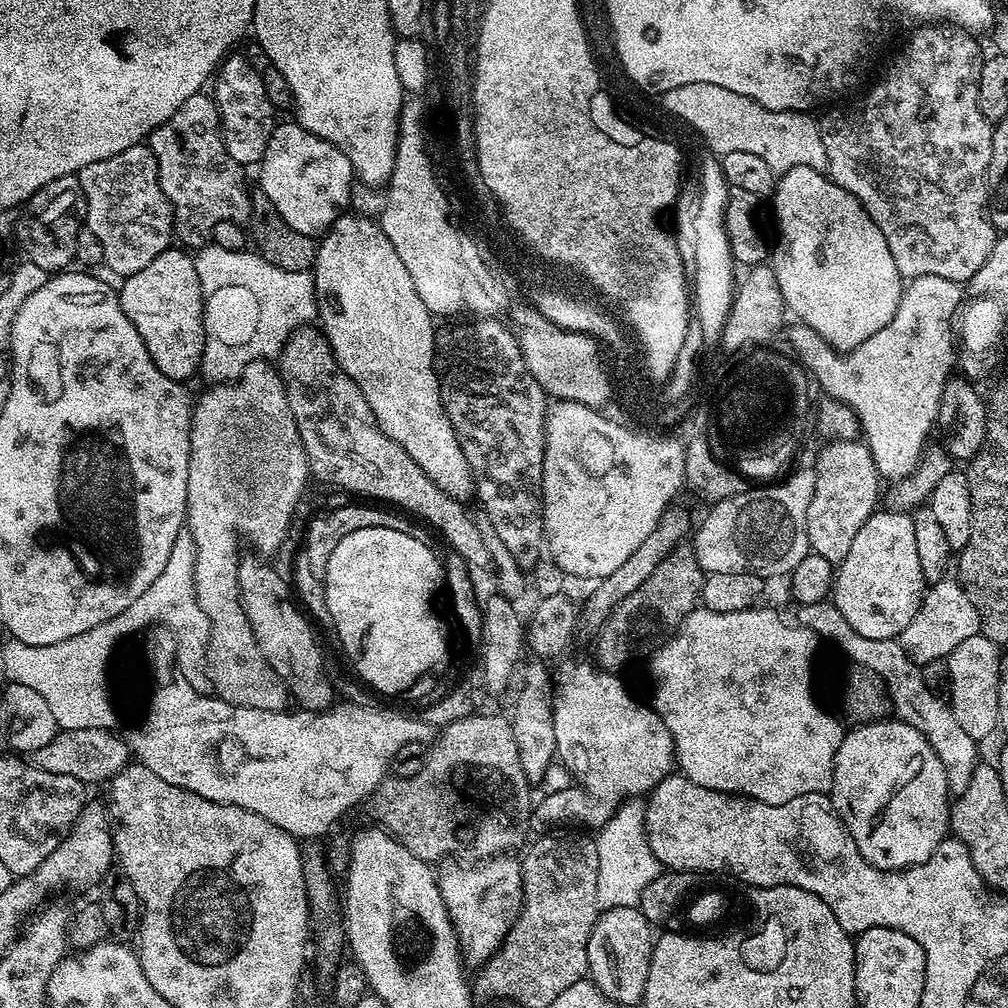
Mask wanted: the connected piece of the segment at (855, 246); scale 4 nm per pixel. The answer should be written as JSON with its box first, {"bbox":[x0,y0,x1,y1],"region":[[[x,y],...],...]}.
{"bbox":[774,166,902,354],"region":[[[798,166],[790,169],[789,172],[783,173],[779,177],[776,191],[774,193],[774,201],[776,200],[776,224],[780,227],[780,241],[774,244],[774,267],[776,269],[776,277],[778,278],[778,286],[784,295],[784,303],[787,311],[792,312],[799,320],[810,330],[821,336],[831,348],[836,349],[841,354],[847,354],[852,349],[857,348],[862,342],[866,342],[866,338],[870,338],[878,330],[885,328],[892,321],[896,308],[900,304],[900,293],[902,291],[902,277],[898,266],[894,266],[894,258],[890,254],[890,246],[886,246],[886,238],[882,234],[882,230],[870,218],[870,214],[866,214],[866,210],[860,205],[860,200],[854,198],[854,194],[850,194],[842,186],[838,186],[824,172],[818,170],[810,170],[808,166]]]}

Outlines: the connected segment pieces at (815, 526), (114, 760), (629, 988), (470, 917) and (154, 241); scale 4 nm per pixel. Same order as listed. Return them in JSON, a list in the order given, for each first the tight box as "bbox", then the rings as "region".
[{"bbox":[806,440,878,566],"region":[[[832,440],[816,456],[814,492],[806,510],[808,547],[834,566],[839,566],[854,542],[854,534],[876,505],[878,473],[867,443],[856,440]]]},{"bbox":[31,728,130,784],"region":[[[74,728],[59,731],[42,750],[31,753],[31,763],[48,773],[72,777],[83,784],[111,781],[124,770],[130,760],[127,743],[118,740],[113,731],[105,728]]]},{"bbox":[588,908,654,1005],"region":[[[609,908],[601,911],[588,942],[590,979],[613,1005],[636,1004],[644,999],[652,961],[654,928],[635,908]]]},{"bbox":[436,854,521,970],"region":[[[508,854],[489,860],[492,860],[489,864],[468,869],[459,868],[456,864],[441,863],[440,872],[438,868],[436,876],[444,908],[456,930],[463,963],[469,969],[472,967],[472,970],[483,968],[499,950],[504,936],[518,915],[518,905],[521,903],[521,861],[516,858],[511,860]]]},{"bbox":[78,142,173,277],"region":[[[141,142],[114,154],[110,158],[102,158],[98,162],[90,162],[78,174],[80,189],[84,191],[84,211],[86,213],[86,228],[93,232],[104,247],[104,261],[111,269],[125,277],[138,274],[142,266],[150,266],[158,254],[173,247],[172,240],[172,208],[169,197],[160,189],[160,179],[157,174],[156,159],[151,147]]]}]

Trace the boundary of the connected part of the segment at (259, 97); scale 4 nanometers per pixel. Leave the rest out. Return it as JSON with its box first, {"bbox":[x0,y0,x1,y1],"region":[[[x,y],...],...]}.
{"bbox":[214,55,278,166],"region":[[[229,55],[214,73],[214,99],[220,115],[220,133],[224,139],[226,154],[230,154],[230,158],[234,158],[236,164],[256,166],[263,161],[266,146],[278,123],[277,109],[266,94],[261,69],[253,66],[247,55],[231,56]]]}

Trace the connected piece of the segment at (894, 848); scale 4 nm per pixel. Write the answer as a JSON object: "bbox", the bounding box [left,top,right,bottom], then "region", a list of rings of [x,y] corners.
{"bbox":[830,718,950,870],"region":[[[885,718],[871,724],[853,727],[853,729],[853,732],[849,736],[847,733],[841,739],[840,748],[836,752],[836,765],[832,771],[830,799],[836,808],[836,813],[844,820],[845,826],[850,830],[850,834],[858,846],[858,850],[864,855],[865,860],[869,860],[875,868],[903,870],[905,868],[912,868],[916,864],[925,864],[932,857],[934,850],[940,845],[941,840],[945,839],[946,833],[950,828],[950,789],[938,754],[934,754],[930,742],[926,742],[924,735],[913,724],[906,724],[899,718]]]}

